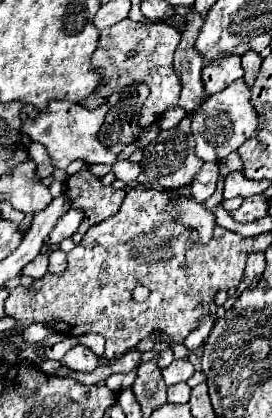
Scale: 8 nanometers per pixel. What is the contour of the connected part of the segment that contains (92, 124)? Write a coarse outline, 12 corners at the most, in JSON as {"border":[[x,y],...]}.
{"border":[[51,102],[21,130],[57,168],[107,164],[125,184],[139,164],[119,160],[97,138],[109,108]]}

